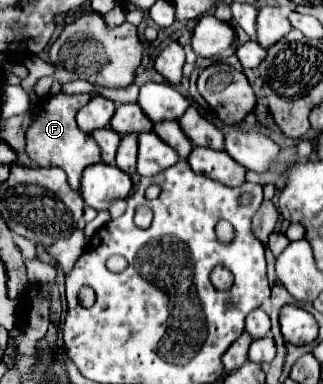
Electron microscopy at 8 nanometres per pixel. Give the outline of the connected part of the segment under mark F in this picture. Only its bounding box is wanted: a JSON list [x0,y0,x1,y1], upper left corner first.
[26,92,100,190]

